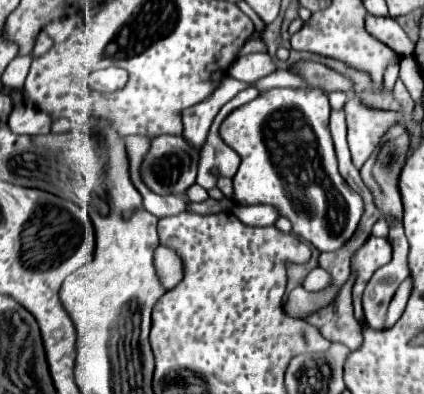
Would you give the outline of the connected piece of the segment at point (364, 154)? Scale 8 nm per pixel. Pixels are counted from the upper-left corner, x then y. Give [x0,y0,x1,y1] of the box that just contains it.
[345,99,403,169]

